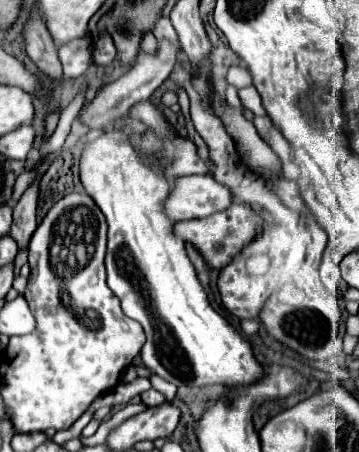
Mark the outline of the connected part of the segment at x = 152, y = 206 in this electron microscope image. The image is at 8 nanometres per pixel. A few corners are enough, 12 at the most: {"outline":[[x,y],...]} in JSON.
{"outline":[[105,130],[79,178],[107,284],[177,386],[263,378],[163,212],[165,176]]}

